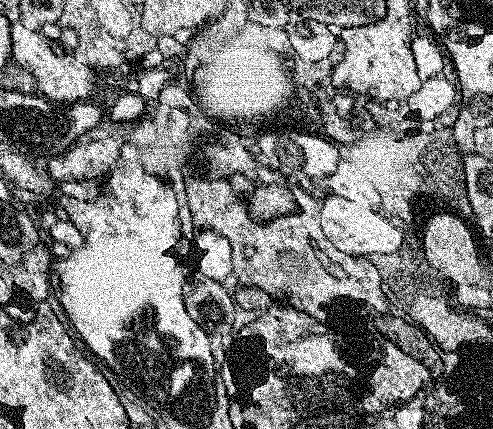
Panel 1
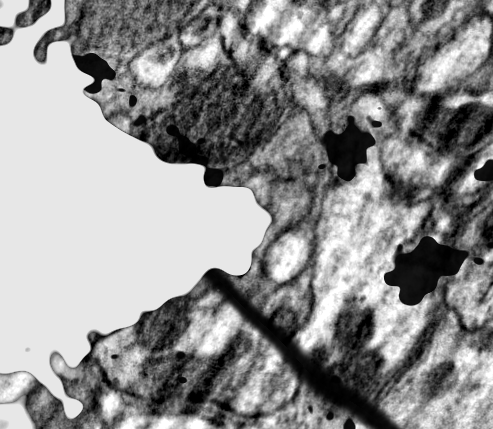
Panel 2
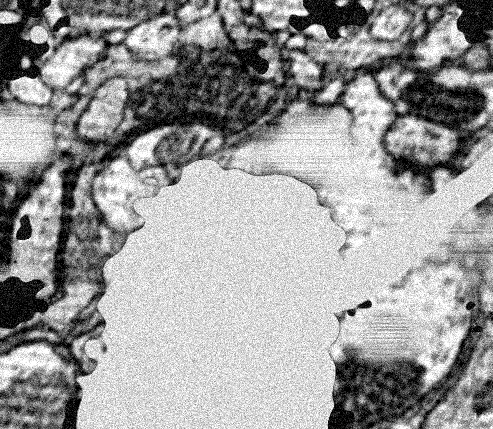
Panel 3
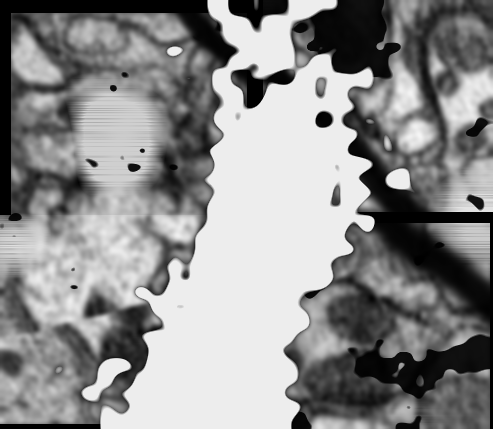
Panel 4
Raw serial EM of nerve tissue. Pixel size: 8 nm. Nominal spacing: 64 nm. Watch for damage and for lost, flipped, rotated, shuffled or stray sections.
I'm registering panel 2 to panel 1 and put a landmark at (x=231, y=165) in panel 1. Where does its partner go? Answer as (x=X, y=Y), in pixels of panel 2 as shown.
(x=266, y=167)

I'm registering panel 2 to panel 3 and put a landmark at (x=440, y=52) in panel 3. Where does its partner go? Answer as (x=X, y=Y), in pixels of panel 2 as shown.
(x=449, y=74)

